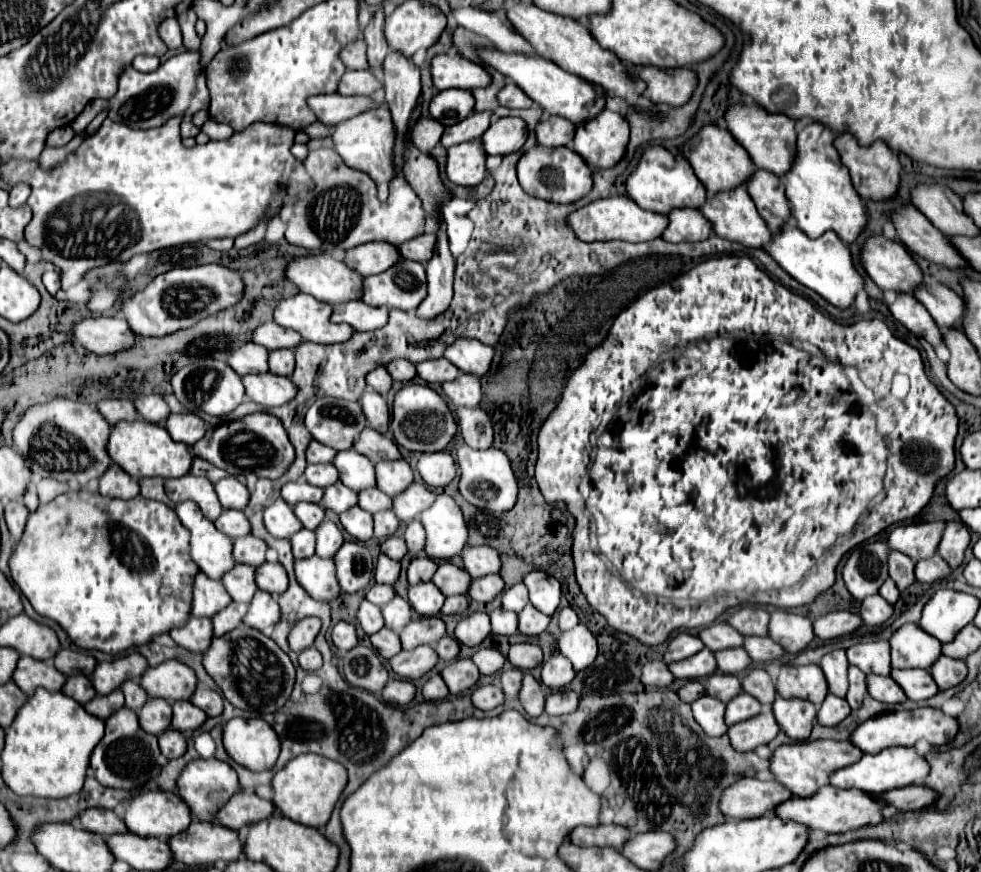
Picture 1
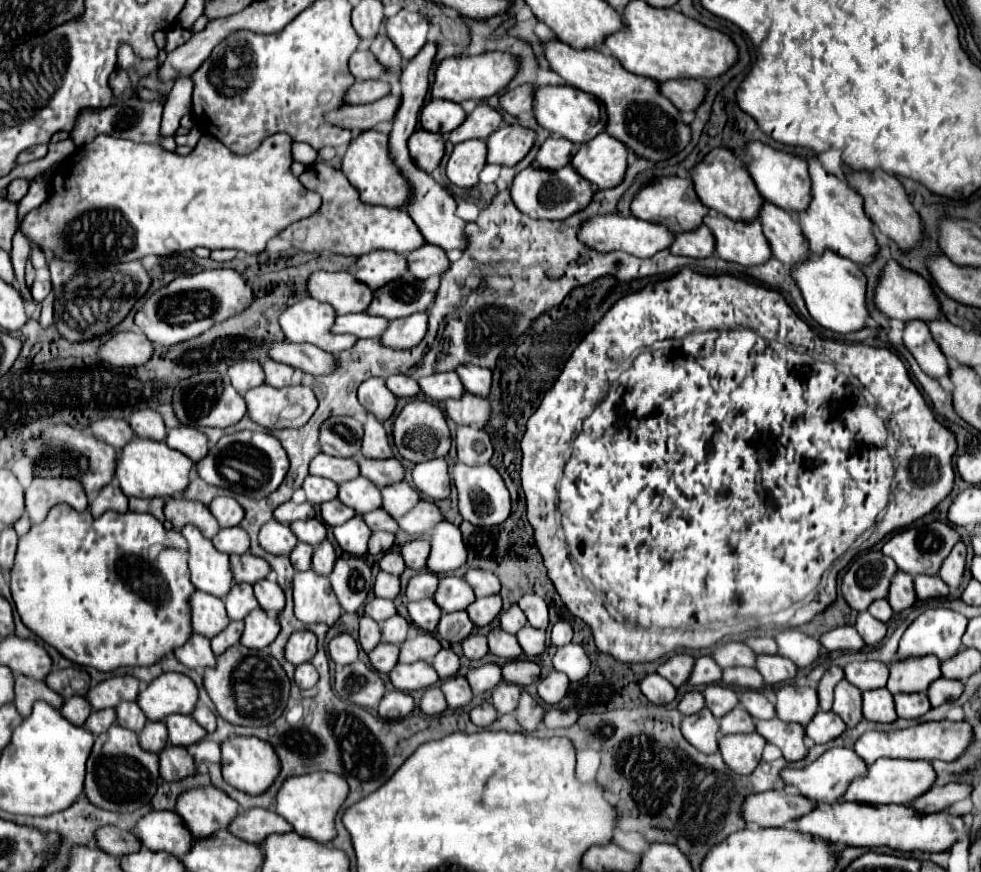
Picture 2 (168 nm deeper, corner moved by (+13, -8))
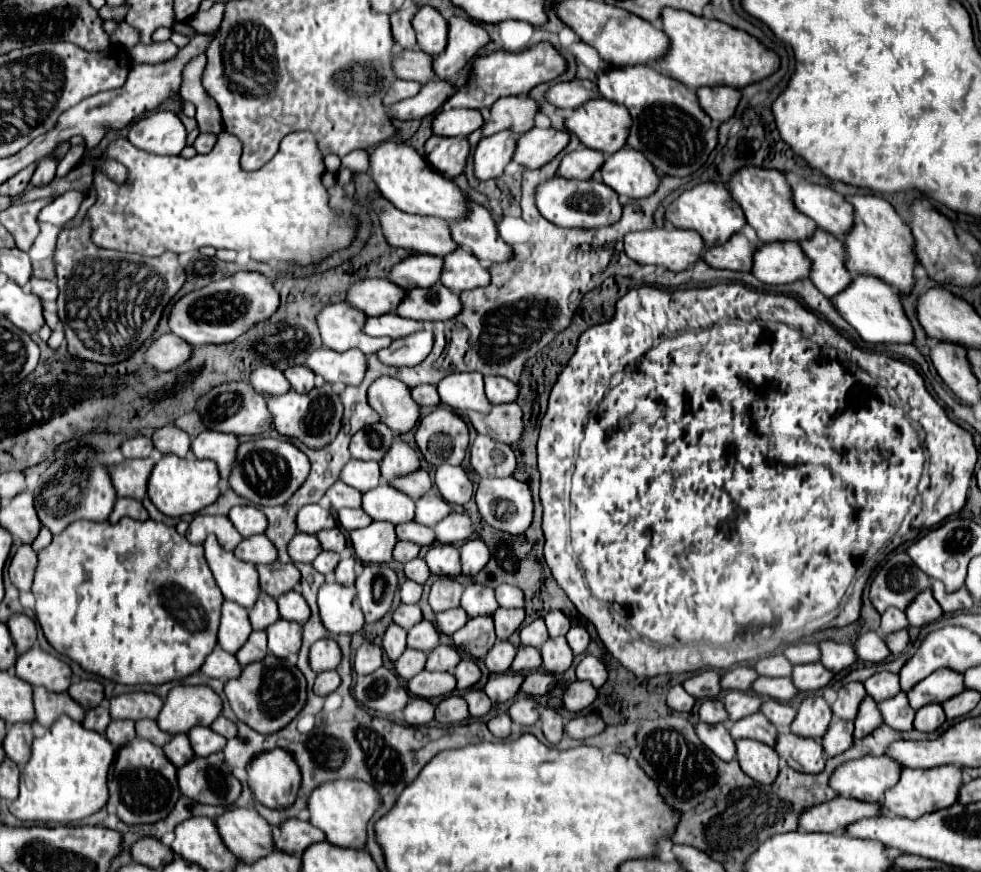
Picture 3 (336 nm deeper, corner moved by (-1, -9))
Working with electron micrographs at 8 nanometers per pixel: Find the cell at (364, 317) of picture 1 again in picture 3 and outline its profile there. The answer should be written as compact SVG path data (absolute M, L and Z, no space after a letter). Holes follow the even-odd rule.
M391 312L391 314L377 316L377 318L367 318L363 332L371 334L371 336L387 336L387 338L395 340L395 338L409 336L409 334L423 330L423 328L425 328L423 322L407 320L407 318L401 318L395 312Z

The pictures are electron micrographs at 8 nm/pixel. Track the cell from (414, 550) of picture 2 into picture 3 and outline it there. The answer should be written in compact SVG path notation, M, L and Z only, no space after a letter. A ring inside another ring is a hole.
M433 544L425 554L429 570L437 576L457 576L459 568L459 546L455 544Z

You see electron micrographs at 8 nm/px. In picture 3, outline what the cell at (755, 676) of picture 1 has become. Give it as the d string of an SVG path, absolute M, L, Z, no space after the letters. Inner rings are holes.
M763 698L763 706L761 712L767 716L767 720L771 720L777 728L787 728L793 718L795 718L795 708L791 708L785 702L773 700L773 698Z

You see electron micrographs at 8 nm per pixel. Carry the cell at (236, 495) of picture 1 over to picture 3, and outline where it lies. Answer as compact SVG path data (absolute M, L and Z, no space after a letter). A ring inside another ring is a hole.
M233 506L229 512L229 520L243 538L249 538L253 534L263 534L267 528L265 514L255 506Z

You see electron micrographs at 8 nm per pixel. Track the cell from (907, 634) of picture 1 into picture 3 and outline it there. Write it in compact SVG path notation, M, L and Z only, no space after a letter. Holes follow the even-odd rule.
M935 670L935 674L923 678L923 682L917 682L917 686L913 686L907 692L909 704L919 710L925 704L931 702L945 702L947 698L959 694L965 688L963 684L963 674L953 672L953 670Z

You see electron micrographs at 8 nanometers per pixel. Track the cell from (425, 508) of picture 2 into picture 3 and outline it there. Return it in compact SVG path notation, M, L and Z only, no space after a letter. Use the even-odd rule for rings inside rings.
M451 512L447 518L431 526L435 530L435 540L441 544L461 544L465 538L471 538L471 520L465 514Z

